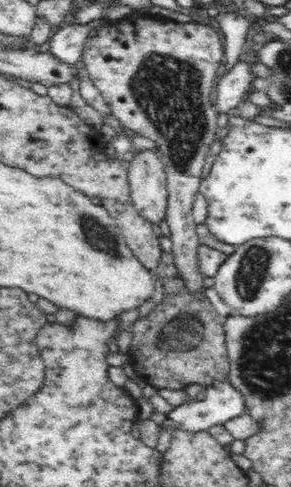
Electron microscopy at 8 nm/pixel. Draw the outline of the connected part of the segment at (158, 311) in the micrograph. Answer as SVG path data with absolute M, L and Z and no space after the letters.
M171 251L161 254L158 266L151 270L152 279L160 282L160 292L164 292L160 304L156 304L144 319L134 323L130 331L132 341L130 349L127 352L128 361L135 371L136 379L141 384L152 385L156 389L184 390L186 386L201 385L205 387L213 386L227 379L228 372L231 368L224 347L224 328L221 318L218 318L217 312L204 295L191 293L179 276L178 268L171 255Z

